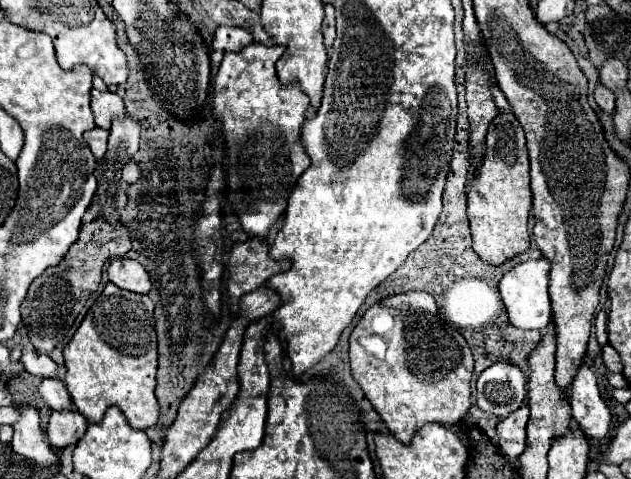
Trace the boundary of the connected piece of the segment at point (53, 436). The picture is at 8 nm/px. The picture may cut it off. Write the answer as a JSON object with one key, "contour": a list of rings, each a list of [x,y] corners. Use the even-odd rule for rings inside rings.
{"contour":[[[53,411],[47,423],[47,439],[53,449],[65,449],[69,445],[77,445],[77,441],[87,431],[87,419],[75,411]]]}

